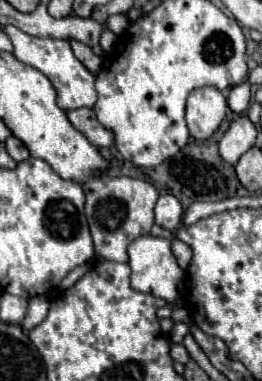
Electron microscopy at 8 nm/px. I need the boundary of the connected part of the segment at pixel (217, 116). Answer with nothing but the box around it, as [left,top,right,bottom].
[186,86,228,140]

